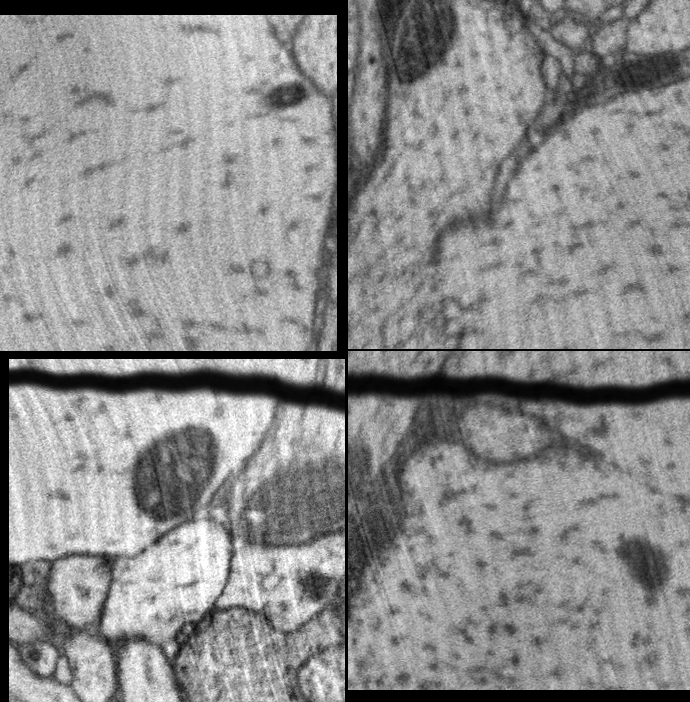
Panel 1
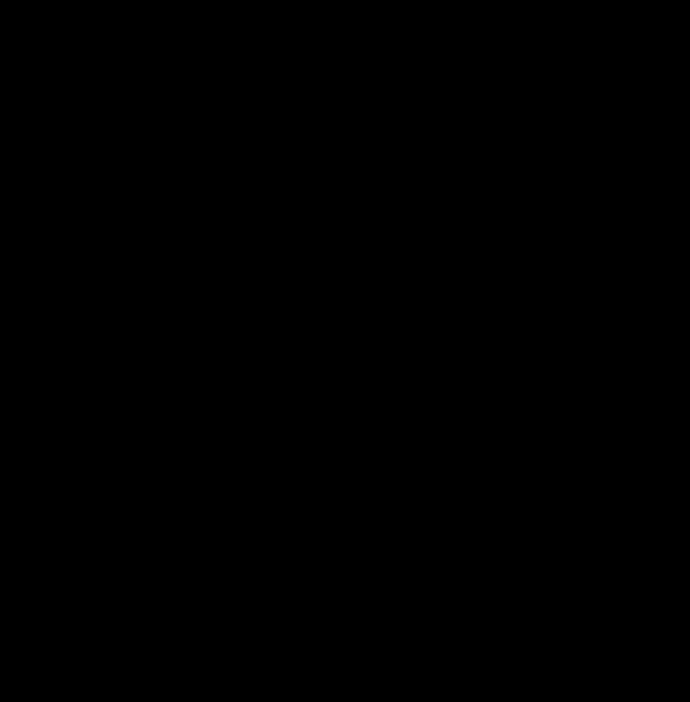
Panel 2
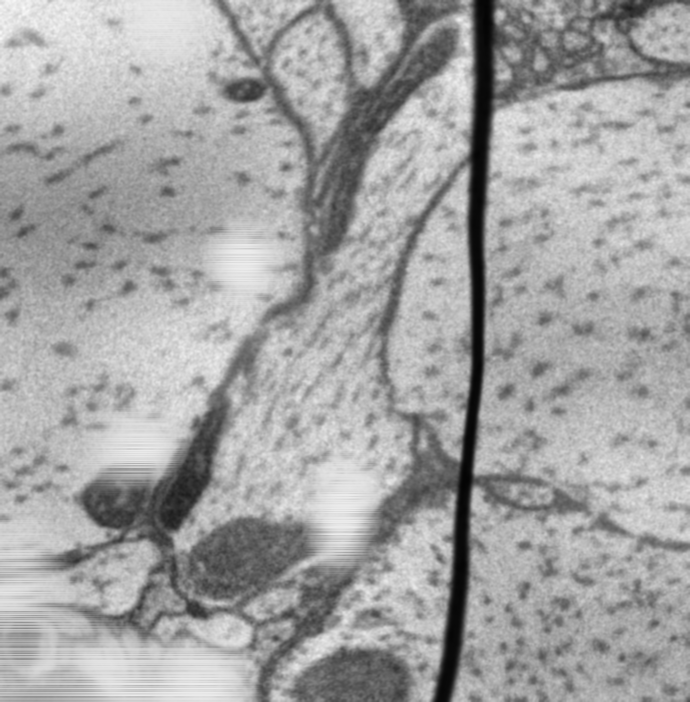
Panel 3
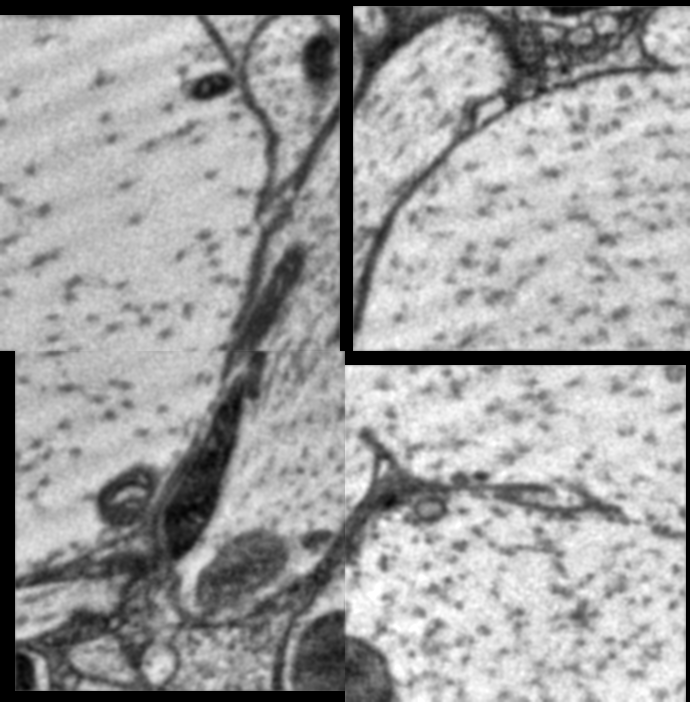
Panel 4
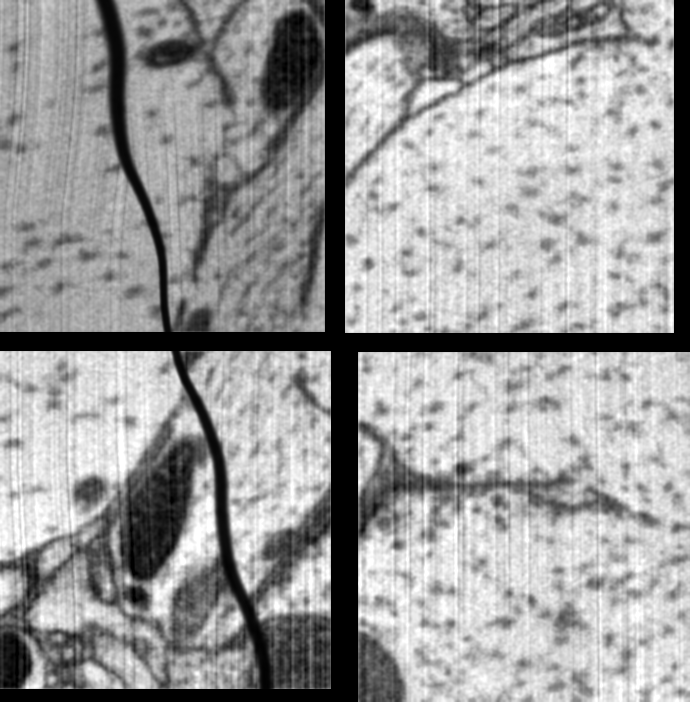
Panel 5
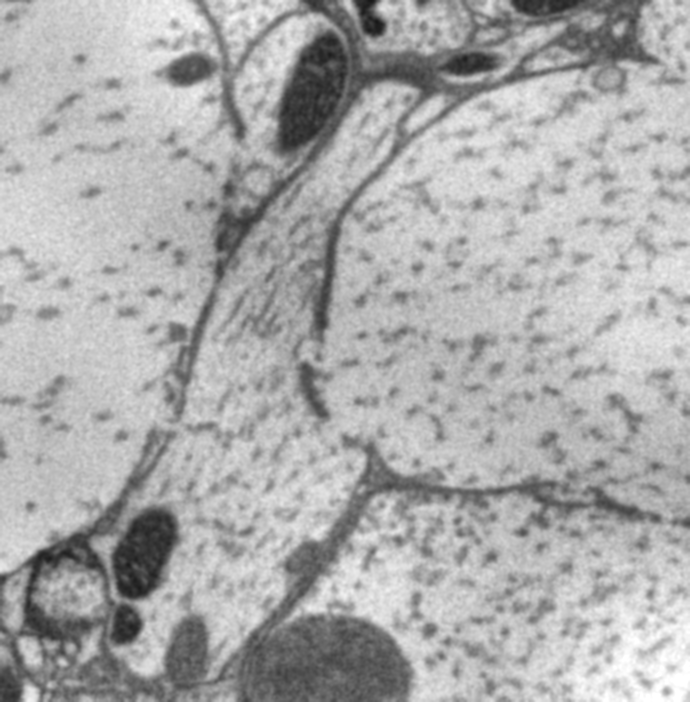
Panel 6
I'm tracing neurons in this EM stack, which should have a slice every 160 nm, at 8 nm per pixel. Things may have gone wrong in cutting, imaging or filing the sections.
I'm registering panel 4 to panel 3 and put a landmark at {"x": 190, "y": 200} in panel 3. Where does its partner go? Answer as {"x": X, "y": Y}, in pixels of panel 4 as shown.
{"x": 176, "y": 220}

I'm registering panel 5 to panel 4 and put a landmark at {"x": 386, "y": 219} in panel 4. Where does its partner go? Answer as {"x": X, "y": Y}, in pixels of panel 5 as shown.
{"x": 353, "y": 201}

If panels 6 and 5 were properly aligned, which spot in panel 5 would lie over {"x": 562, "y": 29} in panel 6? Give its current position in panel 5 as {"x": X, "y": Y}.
{"x": 542, "y": 11}

